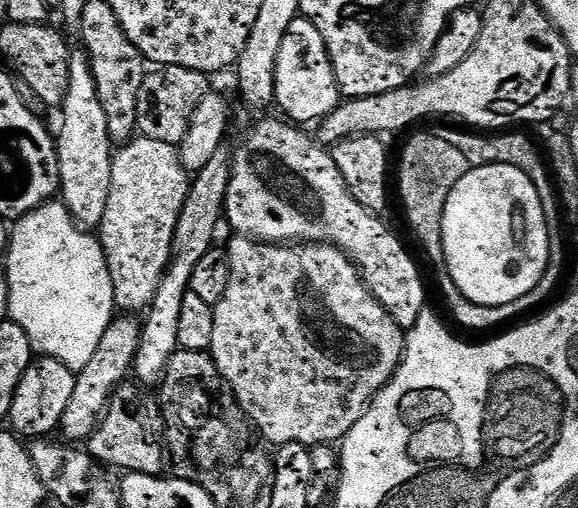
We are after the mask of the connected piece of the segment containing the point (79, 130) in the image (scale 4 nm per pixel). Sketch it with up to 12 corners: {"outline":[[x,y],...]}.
{"outline":[[70,55],[60,200],[100,226],[115,146],[88,55]]}

